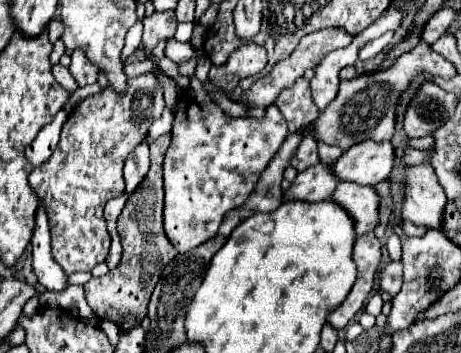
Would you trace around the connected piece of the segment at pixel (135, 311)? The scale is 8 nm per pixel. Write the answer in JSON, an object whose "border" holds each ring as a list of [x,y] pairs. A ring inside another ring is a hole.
{"border":[[[169,134],[159,136],[157,140],[153,140],[151,144],[151,168],[143,180],[143,184],[139,184],[139,188],[129,196],[123,212],[117,218],[117,232],[121,238],[121,246],[123,246],[123,260],[121,264],[111,270],[109,274],[105,274],[103,278],[91,278],[83,288],[85,288],[85,298],[89,302],[89,306],[95,310],[95,314],[99,318],[107,318],[115,324],[119,324],[121,328],[129,330],[133,326],[139,326],[141,320],[147,314],[147,304],[151,298],[151,292],[163,272],[163,268],[167,266],[169,260],[173,260],[177,256],[177,250],[171,246],[171,242],[167,240],[165,232],[163,232],[163,156],[169,148]],[[147,180],[153,184],[151,188],[147,188]]]}

